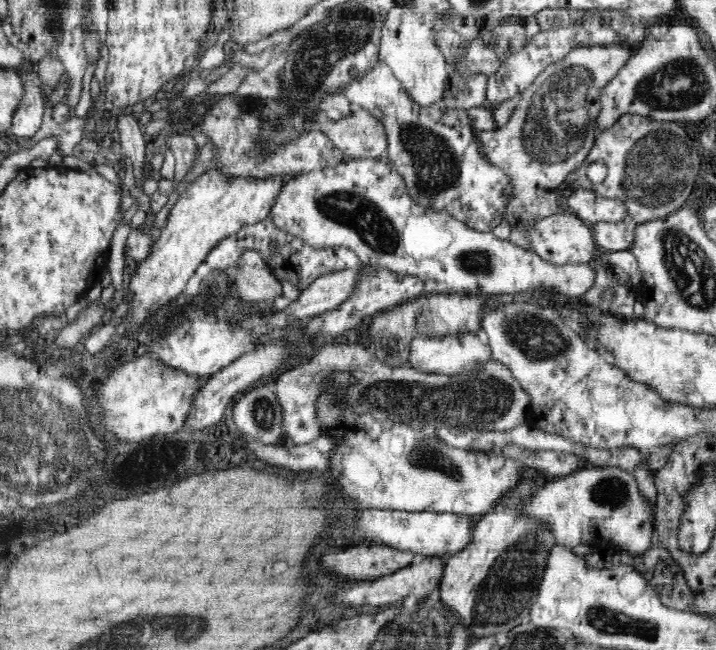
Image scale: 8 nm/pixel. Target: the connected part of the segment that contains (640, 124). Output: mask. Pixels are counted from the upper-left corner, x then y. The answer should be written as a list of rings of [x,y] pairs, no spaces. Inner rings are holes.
[[[622,114],[610,128],[597,136],[585,164],[575,171],[580,188],[592,190],[606,198],[617,198],[628,209],[628,216],[621,223],[600,222],[592,226],[597,246],[610,251],[629,249],[638,223],[668,216],[682,207],[694,188],[700,165],[696,142],[678,123]],[[597,160],[604,161],[608,174],[601,184],[592,184],[587,178],[587,171],[589,165]]]

